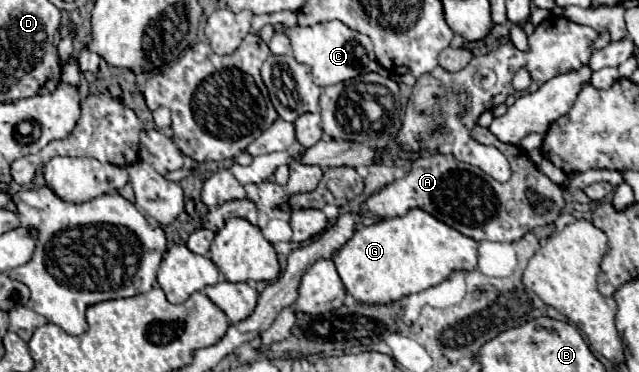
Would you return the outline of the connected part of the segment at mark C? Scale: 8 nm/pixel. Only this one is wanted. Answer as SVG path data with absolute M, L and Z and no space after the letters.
M341 20L323 22L323 24L309 26L309 28L295 26L295 28L287 30L287 36L291 38L295 60L301 64L307 64L311 68L313 82L321 88L331 86L331 84L339 84L339 82L349 80L349 78L355 78L363 72L377 72L379 70L379 64L375 60L373 44L371 44L369 36L351 30Z

